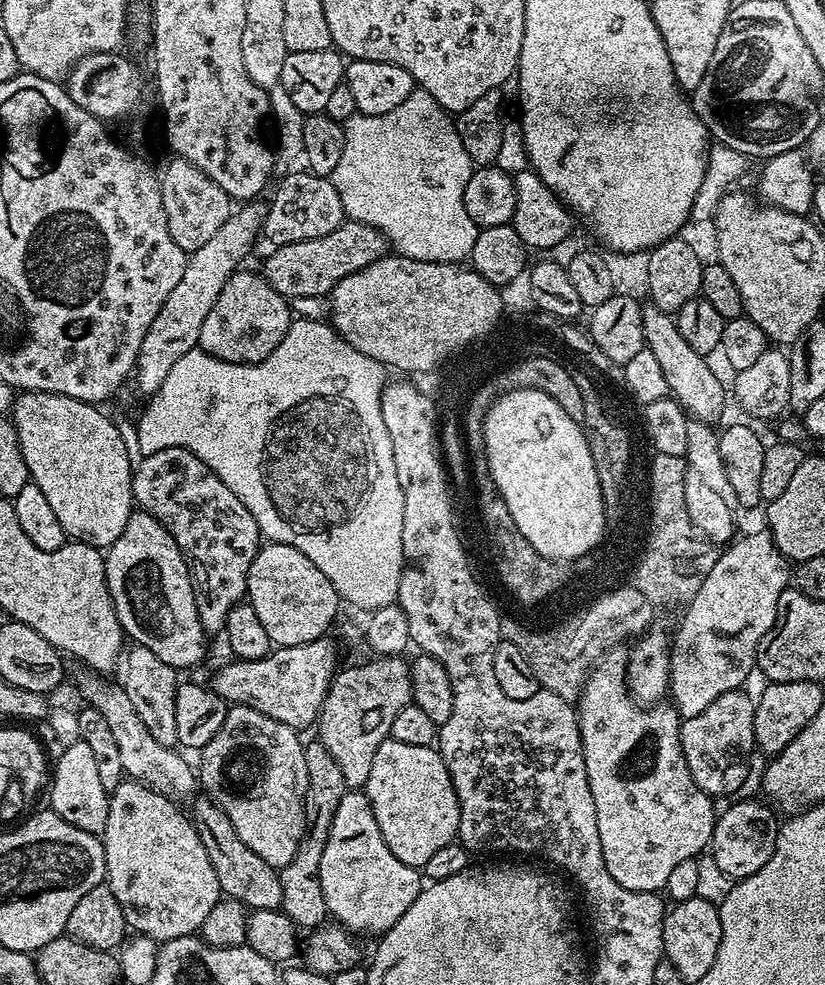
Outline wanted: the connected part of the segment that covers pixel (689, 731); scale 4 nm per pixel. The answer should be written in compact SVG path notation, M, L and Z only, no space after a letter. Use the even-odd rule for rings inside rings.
M737 690L714 698L714 702L710 702L710 706L706 706L706 710L702 710L702 714L694 714L681 723L680 749L684 751L684 757L694 782L707 796L713 798L728 796L743 786L744 779L748 776L748 755L756 748L756 739L754 738L755 713L756 700L753 697L748 697L744 690Z

